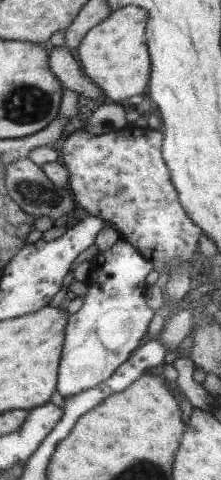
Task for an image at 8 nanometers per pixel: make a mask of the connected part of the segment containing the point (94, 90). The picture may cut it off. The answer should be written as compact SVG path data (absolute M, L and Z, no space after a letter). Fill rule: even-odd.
M66 45L54 46L49 53L49 65L62 87L94 101L102 101L106 98L103 91L80 70L78 62Z

